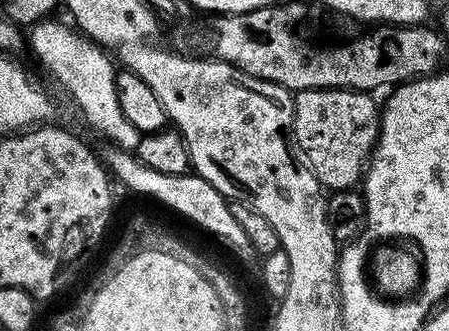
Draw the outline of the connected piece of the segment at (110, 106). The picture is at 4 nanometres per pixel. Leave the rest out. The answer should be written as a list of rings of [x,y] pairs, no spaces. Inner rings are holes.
[[[53,22],[33,24],[27,35],[28,50],[37,54],[37,59],[45,66],[46,73],[57,79],[58,85],[73,98],[74,105],[81,110],[82,117],[99,134],[106,135],[114,148],[132,152],[141,140],[142,132],[137,131],[135,125],[131,125],[131,121],[123,117],[123,109],[119,109],[119,97],[115,93],[117,71],[114,60],[84,34],[73,35],[72,26],[64,27],[61,23]]]

